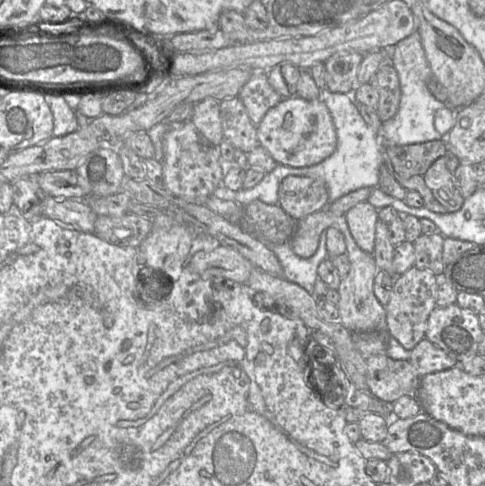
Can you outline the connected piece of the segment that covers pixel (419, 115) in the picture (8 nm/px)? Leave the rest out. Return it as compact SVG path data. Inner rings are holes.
M417 31L398 42L390 50L389 62L398 74L401 99L396 115L383 122L384 136L390 142L400 146L445 140L434 126L434 117L435 113L447 104L437 100L427 88L427 80L433 75Z

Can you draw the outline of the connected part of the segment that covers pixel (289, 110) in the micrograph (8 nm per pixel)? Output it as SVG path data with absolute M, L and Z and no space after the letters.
M299 96L283 98L271 107L257 125L257 138L277 164L301 168L316 165L337 148L337 135L333 119L320 99L304 100Z

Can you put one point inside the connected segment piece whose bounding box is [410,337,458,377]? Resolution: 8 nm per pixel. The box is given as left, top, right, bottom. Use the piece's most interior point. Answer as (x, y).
(426, 357)

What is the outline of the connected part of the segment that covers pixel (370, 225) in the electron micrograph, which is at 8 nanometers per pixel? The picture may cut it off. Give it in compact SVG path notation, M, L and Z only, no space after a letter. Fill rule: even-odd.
M367 201L360 202L347 211L345 218L356 244L363 251L373 254L378 210Z

